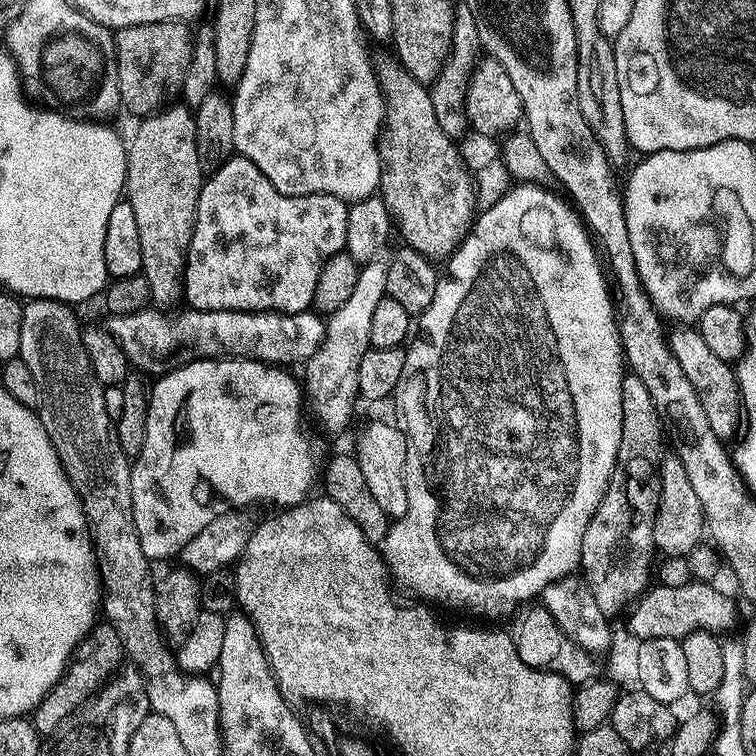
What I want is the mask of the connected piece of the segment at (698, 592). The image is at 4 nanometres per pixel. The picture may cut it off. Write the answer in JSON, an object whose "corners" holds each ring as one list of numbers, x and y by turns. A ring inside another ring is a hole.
{"corners":[[691,582,682,586,661,583,651,587,632,610,634,612,628,620,629,630,640,642,650,638,681,641,691,632,725,634,736,624,736,604,726,593,711,586,708,582]]}

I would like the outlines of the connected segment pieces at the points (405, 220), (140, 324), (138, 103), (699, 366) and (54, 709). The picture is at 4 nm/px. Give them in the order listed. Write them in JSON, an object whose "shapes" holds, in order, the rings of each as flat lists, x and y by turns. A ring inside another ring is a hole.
{"shapes":[[[391,55,376,60,374,69,380,93,384,96,384,121,380,129,378,154,380,155,380,187,378,195,384,201,391,216,395,231,405,245,433,262,451,257,456,247,464,241,478,215,476,186,473,173,468,172,460,157,457,141,448,137,434,118,434,102,430,102,430,91,400,65]],[[149,306,138,314,126,314,125,316,112,316,107,321,106,327,126,354,129,365,141,373,156,372,163,374,174,368,181,368,195,360,218,360,221,358,239,358,242,360,259,360,269,366,292,366,306,362,318,350,318,346,324,337,326,323,323,315,315,311,295,312,239,312,238,310,184,310,184,313,175,320,172,314,157,310]],[[153,22,151,26,130,26,115,33,118,62,118,90,123,111,143,118,160,111,172,95,180,92,192,61,194,36,189,25]],[[684,326,676,328,669,333,668,341,671,352,681,363,686,378,694,387,698,400,702,403,702,410,709,419,710,430,719,440,731,441,730,438,739,430,744,422,743,396,740,384,737,382,735,369,729,361,726,361,707,346,706,340,702,338,697,329]],[[98,622,94,625,88,631,87,638,73,652,72,659,68,661,68,668,62,674,60,681,52,687,50,694,46,694,46,698,42,698,36,711,31,713,32,725,41,737,51,736,54,730,58,730,60,721,84,707,109,680,121,671,120,663,125,663,125,660,122,638,118,630,114,630,114,626,107,622]]]}

